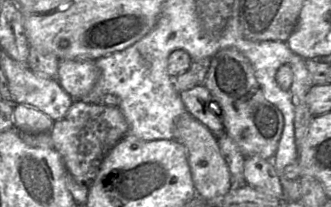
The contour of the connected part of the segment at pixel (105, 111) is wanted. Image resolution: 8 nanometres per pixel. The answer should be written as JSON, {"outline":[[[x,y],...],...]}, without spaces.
{"outline":[[[74,100],[65,116],[54,121],[50,130],[54,149],[61,155],[67,173],[82,184],[90,185],[108,152],[129,130],[118,106],[91,104]]]}

